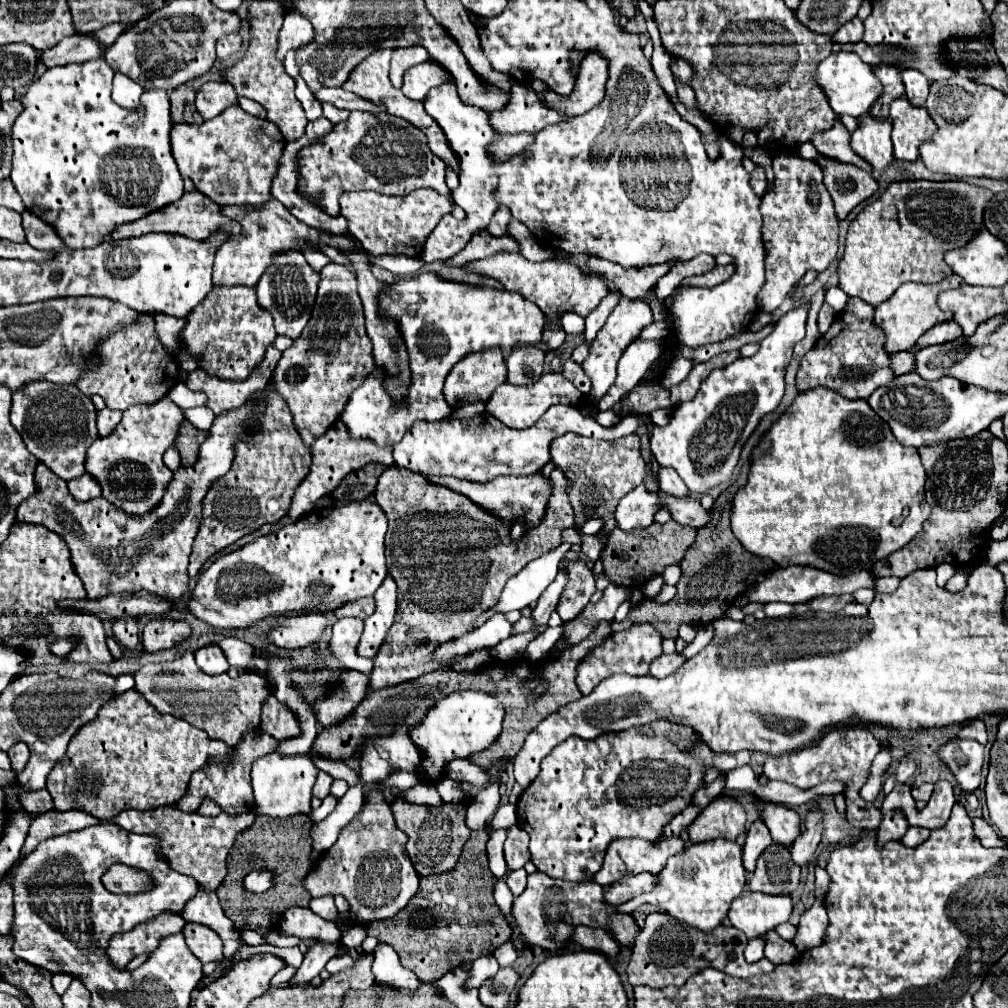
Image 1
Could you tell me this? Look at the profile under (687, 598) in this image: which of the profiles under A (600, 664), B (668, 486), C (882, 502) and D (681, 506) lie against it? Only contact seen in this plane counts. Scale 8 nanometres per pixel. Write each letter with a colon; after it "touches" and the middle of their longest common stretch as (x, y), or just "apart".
A: touches (640, 624)
B: apart
C: touches (737, 537)
D: touches (708, 522)

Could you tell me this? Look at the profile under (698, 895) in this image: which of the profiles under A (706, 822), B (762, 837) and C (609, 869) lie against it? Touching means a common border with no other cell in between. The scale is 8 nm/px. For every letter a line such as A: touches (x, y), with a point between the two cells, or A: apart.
A: touches (713, 838)
B: touches (741, 860)
C: touches (672, 855)

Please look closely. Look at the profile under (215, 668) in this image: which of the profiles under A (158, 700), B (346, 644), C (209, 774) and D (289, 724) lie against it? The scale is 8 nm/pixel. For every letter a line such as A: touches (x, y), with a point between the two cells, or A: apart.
A: touches (212, 674)
B: apart
C: apart
D: apart

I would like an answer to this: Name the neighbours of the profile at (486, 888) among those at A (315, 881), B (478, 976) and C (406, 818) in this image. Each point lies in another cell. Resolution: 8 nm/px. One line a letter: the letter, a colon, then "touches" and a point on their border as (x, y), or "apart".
A: touches (401, 909)
B: touches (481, 955)
C: touches (455, 863)

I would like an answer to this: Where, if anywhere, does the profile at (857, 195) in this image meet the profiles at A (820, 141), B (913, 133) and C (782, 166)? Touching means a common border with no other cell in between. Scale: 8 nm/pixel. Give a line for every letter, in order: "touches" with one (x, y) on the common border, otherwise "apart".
A: touches (847, 162)
B: apart
C: touches (827, 190)

